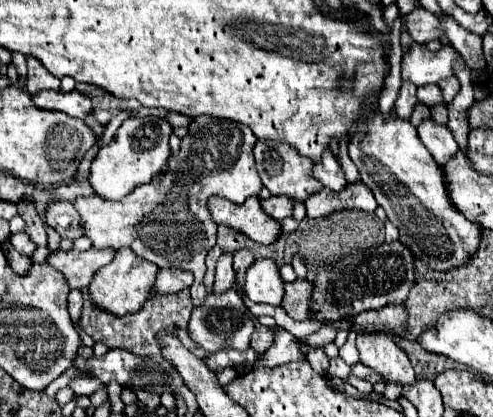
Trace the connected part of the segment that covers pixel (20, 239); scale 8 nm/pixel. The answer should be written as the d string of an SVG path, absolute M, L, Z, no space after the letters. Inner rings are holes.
M20 231L20 233L12 235L12 237L10 237L10 243L16 247L16 251L20 251L22 255L28 255L28 257L32 257L32 255L34 255L34 251L36 251L34 241L30 241L30 237L26 237L26 233L24 233L24 231Z

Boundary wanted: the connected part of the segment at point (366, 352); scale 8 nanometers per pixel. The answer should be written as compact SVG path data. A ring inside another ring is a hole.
M358 333L356 347L360 361L366 367L376 369L386 381L410 385L416 381L408 355L394 343L390 335L364 335Z

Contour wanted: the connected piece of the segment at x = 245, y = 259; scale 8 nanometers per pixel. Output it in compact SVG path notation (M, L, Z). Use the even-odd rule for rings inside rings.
M242 249L234 255L234 271L236 271L236 281L242 283L246 269L254 263L254 255L248 249Z

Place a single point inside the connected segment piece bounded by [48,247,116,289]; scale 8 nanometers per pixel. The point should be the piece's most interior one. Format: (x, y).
(78, 268)

